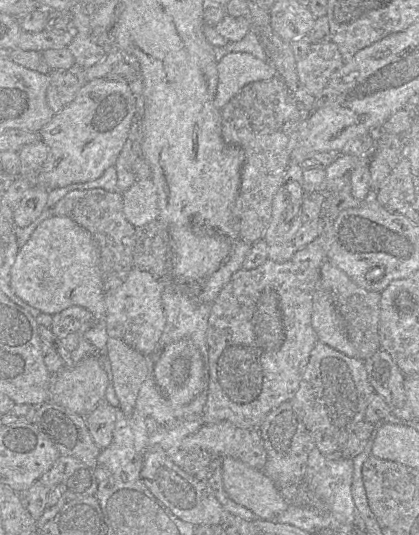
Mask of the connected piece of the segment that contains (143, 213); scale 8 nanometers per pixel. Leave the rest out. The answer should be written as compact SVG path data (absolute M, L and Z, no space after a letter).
M138 180L122 193L123 213L135 228L159 218L158 198L152 180Z

